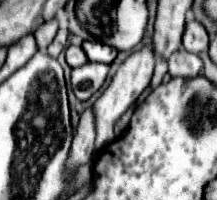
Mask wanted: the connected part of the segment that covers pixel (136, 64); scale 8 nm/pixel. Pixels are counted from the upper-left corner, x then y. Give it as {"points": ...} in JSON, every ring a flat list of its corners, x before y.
{"points":[[146,46,138,52,134,52,130,58,126,58,126,62,118,68,116,76,112,78,110,86,102,92,102,96,94,102,94,126,96,126,96,148,102,150,104,146,108,146,110,142,114,142,116,134,114,134,114,126,116,122,122,118,122,114,138,100,138,96,148,88,152,72,154,72,154,52,152,46]]}

